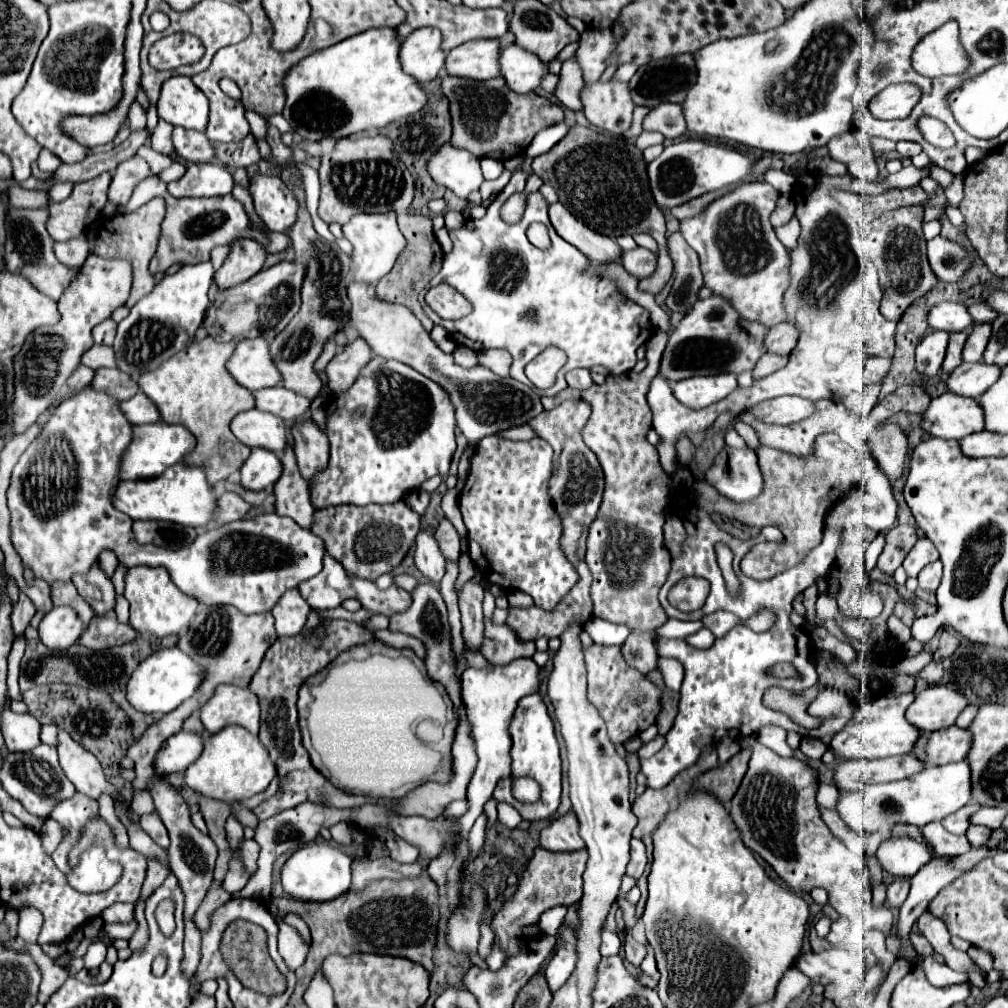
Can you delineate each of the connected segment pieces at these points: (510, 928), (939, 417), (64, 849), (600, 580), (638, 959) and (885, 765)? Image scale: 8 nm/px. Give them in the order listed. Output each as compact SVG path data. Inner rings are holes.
M542 847L534 849L534 855L518 883L516 893L504 903L502 911L498 911L492 919L494 943L506 953L506 959L520 953L522 941L522 927L540 921L540 915L558 905L576 905L582 897L582 873L586 865L588 853L586 849L572 851L572 853L554 853Z
M948 391L934 397L920 417L920 429L938 439L960 441L962 437L984 429L984 413L980 413L978 401L956 397Z
M76 793L72 799L62 801L54 811L52 811L52 819L58 821L62 825L64 839L60 841L58 849L52 853L52 859L58 865L68 863L68 853L72 851L72 847L78 843L78 839L82 837L80 833L84 831L84 825L94 819L98 815L98 801L84 797L80 793Z
M660 330L648 339L648 351L650 363L642 373L624 373L618 377L606 377L602 385L592 385L590 389L582 391L582 399L592 403L592 417L582 429L582 437L586 445L596 453L602 471L604 471L604 495L602 495L602 505L598 511L598 517L592 521L588 529L588 549L586 549L586 563L592 573L592 585L590 585L590 597L592 597L592 609L594 617L612 621L630 627L628 639L622 643L622 657L624 661L632 667L638 669L640 673L650 673L656 669L658 653L656 653L656 629L668 621L668 615L664 613L660 601L658 601L658 591L666 583L666 577L670 573L670 553L664 545L664 533L662 527L666 523L666 515L672 509L674 501L674 487L670 475L662 469L658 461L658 449L648 443L646 435L652 429L652 411L646 403L646 393L650 381L658 375L660 369L660 357L664 351L668 334Z
M626 935L624 949L626 949L626 961L632 963L634 967L638 967L642 963L642 959L646 957L646 947L640 945L638 941L634 941L630 935Z
M912 753L874 761L850 759L834 765L834 785L840 791L860 791L866 785L906 779L920 773L920 769L924 769L924 763L912 757Z

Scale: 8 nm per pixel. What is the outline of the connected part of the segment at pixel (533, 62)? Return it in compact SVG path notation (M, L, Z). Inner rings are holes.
M516 43L500 47L498 65L500 75L504 77L508 87L516 93L536 91L546 73L542 61L536 55L518 47Z

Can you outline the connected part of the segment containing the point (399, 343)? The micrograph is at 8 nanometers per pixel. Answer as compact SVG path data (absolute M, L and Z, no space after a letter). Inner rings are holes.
M356 281L348 283L348 299L352 303L350 327L354 327L360 337L368 341L376 355L402 361L414 367L424 377L436 381L448 393L456 409L456 423L470 443L478 443L488 435L516 425L526 425L532 417L544 411L540 397L528 385L518 383L512 377L498 377L482 365L474 369L464 369L456 365L454 357L450 353L444 353L430 339L430 333L422 327L422 323L408 307L382 301L376 295L370 295L370 287L366 283Z

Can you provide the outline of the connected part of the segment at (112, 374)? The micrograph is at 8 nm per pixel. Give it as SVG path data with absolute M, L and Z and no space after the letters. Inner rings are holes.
M98 369L92 381L92 389L110 395L116 401L126 401L132 395L136 395L140 387L126 373L120 373L118 369Z

